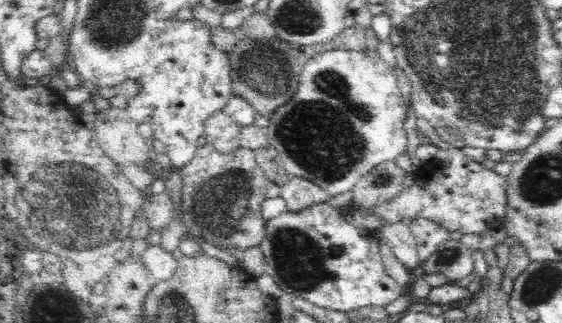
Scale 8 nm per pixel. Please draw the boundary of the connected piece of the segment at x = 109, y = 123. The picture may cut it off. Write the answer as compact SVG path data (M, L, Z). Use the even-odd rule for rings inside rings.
M108 106L97 113L94 130L104 153L117 167L127 165L150 166L151 146L141 136L138 122L130 118L126 108Z

